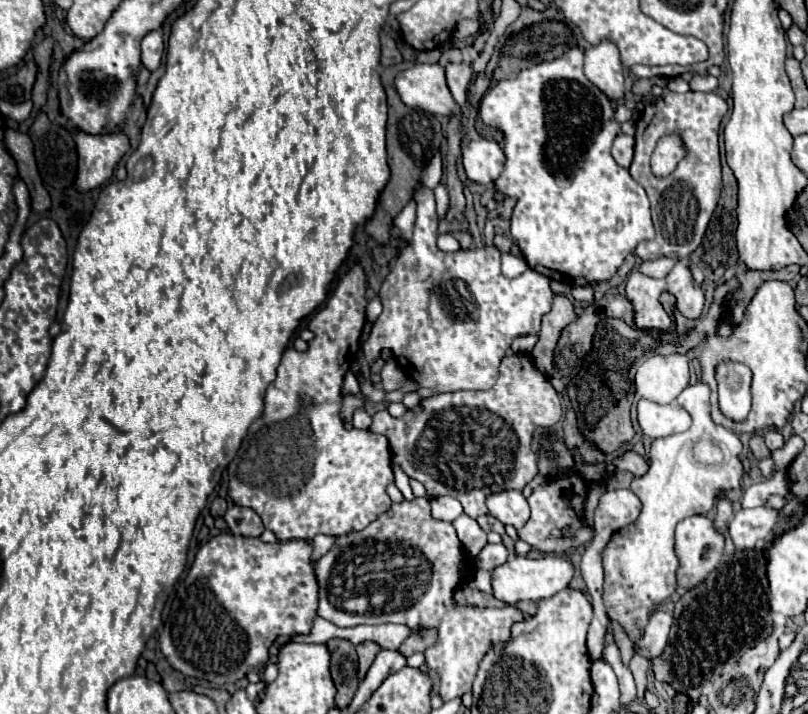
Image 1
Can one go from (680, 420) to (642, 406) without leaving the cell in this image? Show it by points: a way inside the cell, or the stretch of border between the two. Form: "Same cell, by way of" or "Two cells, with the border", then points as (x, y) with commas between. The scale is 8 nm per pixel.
Same cell, by way of (652, 418)

